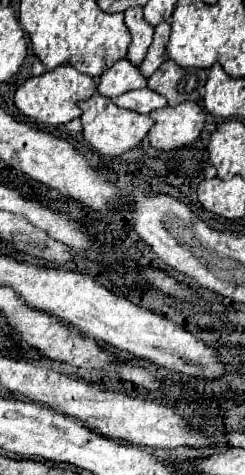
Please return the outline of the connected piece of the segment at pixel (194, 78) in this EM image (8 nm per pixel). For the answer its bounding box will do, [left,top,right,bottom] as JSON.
[149,59,207,105]

